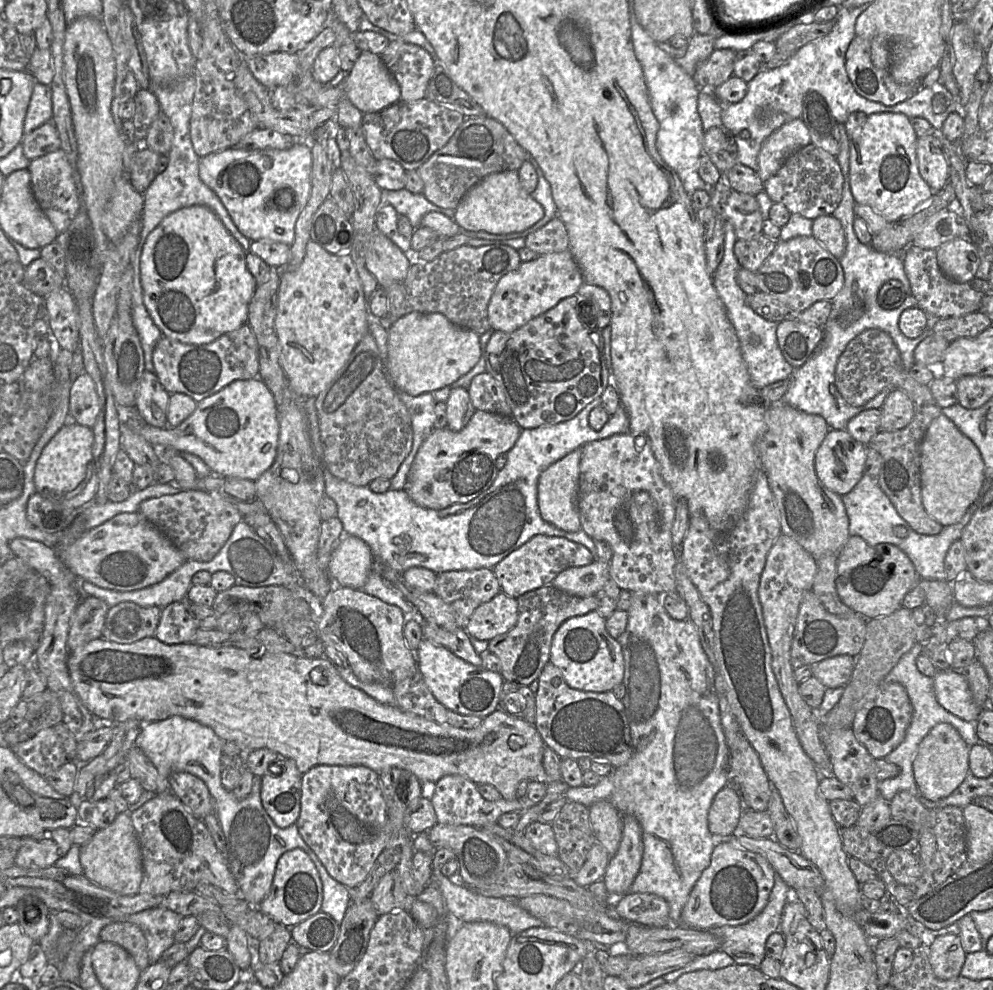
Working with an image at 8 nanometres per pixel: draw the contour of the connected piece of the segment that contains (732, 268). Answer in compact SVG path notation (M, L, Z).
M729 221L724 224L724 233L724 255L713 274L713 283L739 339L742 357L746 363L751 382L757 389L762 389L773 383L787 380L795 368L787 362L779 348L776 335L778 323L768 321L758 315L748 305L747 295L737 283L736 274L741 266L734 254L734 244L737 237L734 227Z

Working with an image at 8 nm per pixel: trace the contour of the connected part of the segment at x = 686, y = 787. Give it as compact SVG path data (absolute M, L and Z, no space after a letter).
M632 592L630 607L627 611L628 622L624 633L616 639L622 648L624 658L624 678L622 684L625 686L626 694L621 700L630 727L630 736L634 746L634 753L631 759L622 767L615 768L613 771L602 777L595 786L569 787L565 792L565 797L569 801L577 802L590 807L601 800L609 800L624 816L633 816L640 824L642 829L643 856L640 870L629 888L628 893L651 893L662 897L669 906L669 917L671 925L681 925L681 911L687 902L688 896L711 861L711 854L717 837L713 836L707 825L707 814L716 793L724 788L729 782L729 749L726 744L725 735L721 726L719 700L714 686L714 669L705 651L702 648L698 631L690 619L675 620L669 616L661 601L661 595L652 593Z

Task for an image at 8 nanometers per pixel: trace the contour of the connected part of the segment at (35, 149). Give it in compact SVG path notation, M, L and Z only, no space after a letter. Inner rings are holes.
M48 121L22 139L24 155L29 159L46 155L61 148L61 140L56 126Z

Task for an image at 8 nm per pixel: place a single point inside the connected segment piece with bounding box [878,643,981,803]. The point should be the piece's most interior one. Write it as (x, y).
(927, 712)

